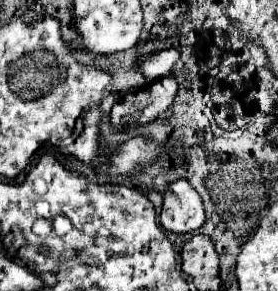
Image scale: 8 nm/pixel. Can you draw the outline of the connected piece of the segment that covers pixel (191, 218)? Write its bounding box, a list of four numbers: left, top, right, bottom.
[161,179,205,233]

